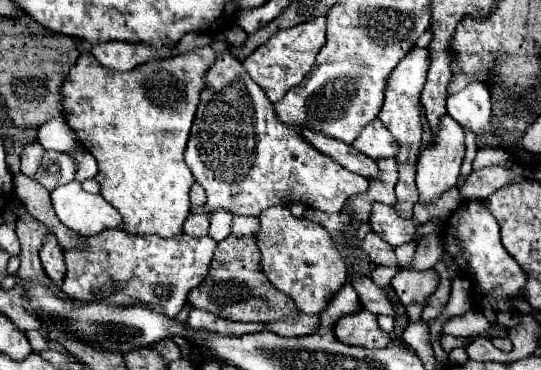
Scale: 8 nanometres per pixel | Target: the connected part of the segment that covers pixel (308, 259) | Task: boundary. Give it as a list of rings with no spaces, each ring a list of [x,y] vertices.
[[[272,206],[260,214],[260,232],[256,234],[256,240],[262,252],[262,272],[278,290],[286,292],[304,314],[320,314],[332,296],[346,284],[346,266],[338,248],[332,244],[332,238],[320,228],[320,224],[292,216],[286,206]]]

